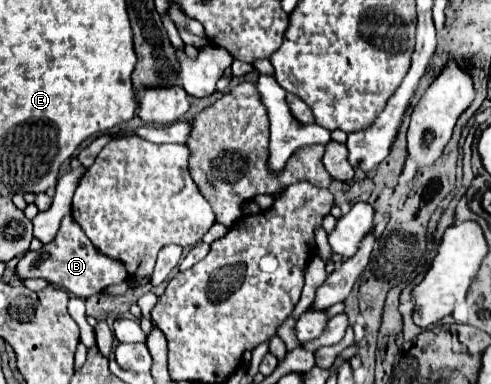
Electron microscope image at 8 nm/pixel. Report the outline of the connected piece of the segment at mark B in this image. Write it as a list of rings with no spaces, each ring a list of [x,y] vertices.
[[[65,216],[61,220],[61,228],[53,242],[45,244],[39,252],[27,252],[21,262],[17,264],[19,278],[43,278],[49,284],[55,284],[79,298],[87,298],[93,294],[101,294],[111,284],[125,282],[125,270],[117,260],[109,260],[107,256],[101,256],[97,248],[89,244],[89,238],[73,224],[71,216]]]

